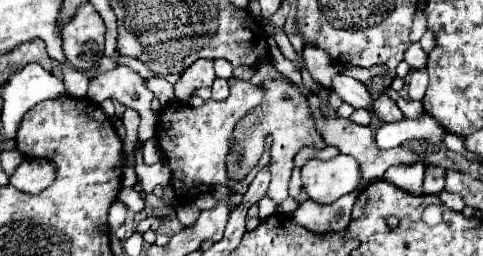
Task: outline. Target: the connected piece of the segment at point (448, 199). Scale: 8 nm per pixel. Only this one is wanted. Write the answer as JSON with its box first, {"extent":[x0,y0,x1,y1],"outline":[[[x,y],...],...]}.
{"extent":[439,191,465,211],"outline":[[[441,191],[439,193],[439,199],[451,211],[463,211],[463,207],[465,207],[465,203],[463,203],[463,199],[459,195],[453,195],[453,193],[447,193],[447,191]]]}

